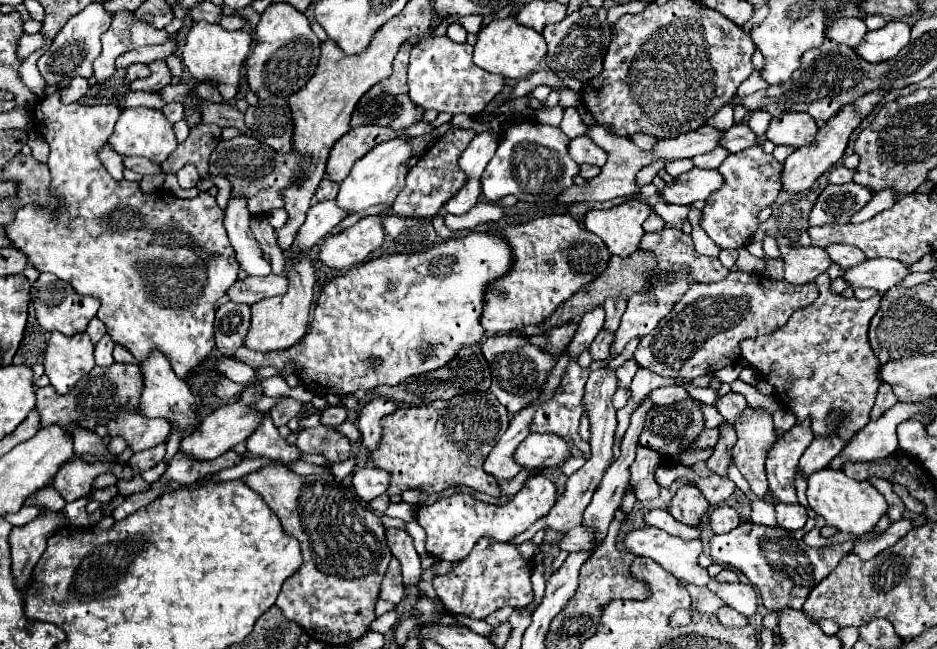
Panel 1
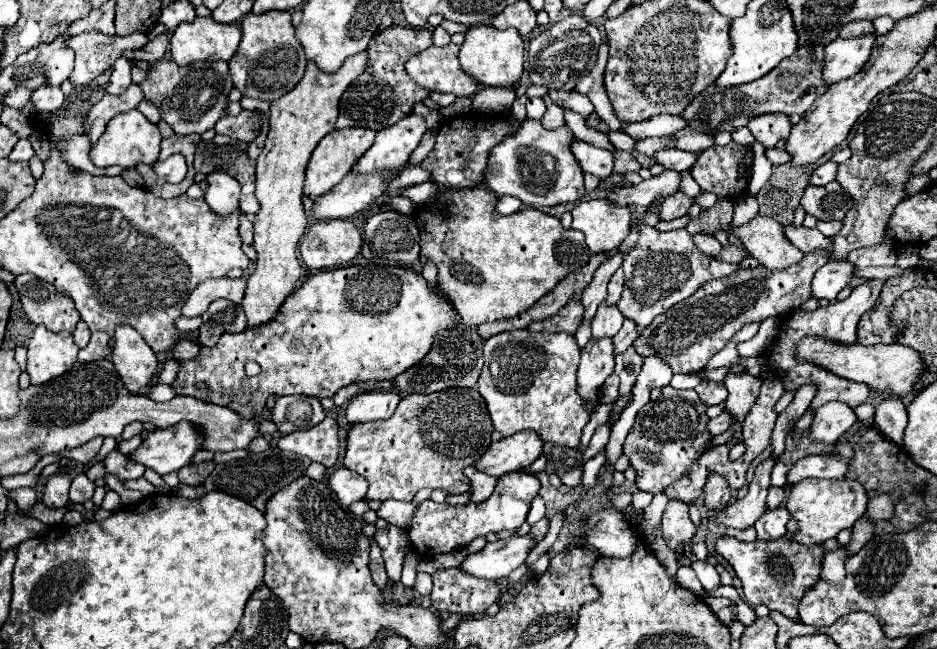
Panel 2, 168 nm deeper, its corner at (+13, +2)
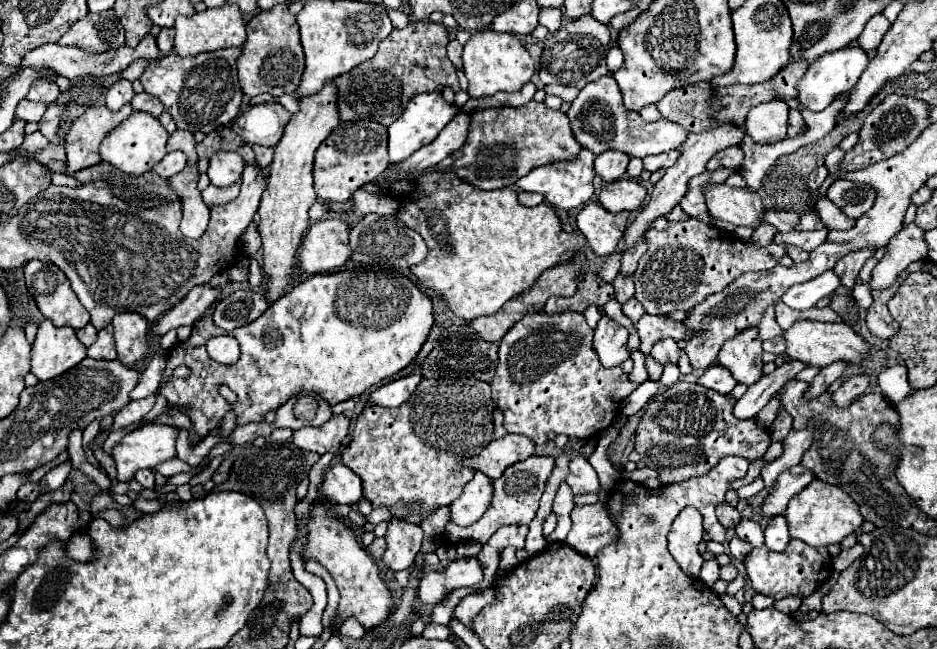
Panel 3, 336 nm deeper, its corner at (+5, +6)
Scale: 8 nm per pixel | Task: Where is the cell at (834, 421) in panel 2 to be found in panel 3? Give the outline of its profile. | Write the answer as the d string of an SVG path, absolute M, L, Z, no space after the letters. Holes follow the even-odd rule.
M860 374L860 376L852 376L850 380L842 382L842 386L832 394L832 402L838 408L848 408L860 394L864 394L870 386L870 376L868 374Z

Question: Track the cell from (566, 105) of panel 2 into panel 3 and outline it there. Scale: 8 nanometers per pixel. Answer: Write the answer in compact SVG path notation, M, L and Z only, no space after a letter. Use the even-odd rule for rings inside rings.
M604 76L596 82L586 84L576 96L576 100L572 102L568 110L568 118L570 118L572 134L576 136L576 140L588 150L592 150L594 154L600 154L604 150L620 150L620 152L626 152L628 156L644 158L648 154L660 154L660 152L680 148L690 134L686 128L670 120L658 120L654 124L646 124L638 116L638 112L626 110L618 84L612 76Z

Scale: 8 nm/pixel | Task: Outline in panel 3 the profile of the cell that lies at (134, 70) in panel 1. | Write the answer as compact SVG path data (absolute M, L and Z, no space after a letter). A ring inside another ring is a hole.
M120 78L118 82L114 82L108 90L108 96L106 96L106 106L110 110L120 110L126 102L130 102L134 96L134 90L132 90L132 82L126 80L126 78Z

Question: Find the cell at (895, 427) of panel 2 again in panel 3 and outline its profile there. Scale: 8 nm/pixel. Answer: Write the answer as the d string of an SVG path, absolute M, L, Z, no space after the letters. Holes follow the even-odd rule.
M890 366L878 374L878 386L892 406L898 406L912 394L904 366Z

